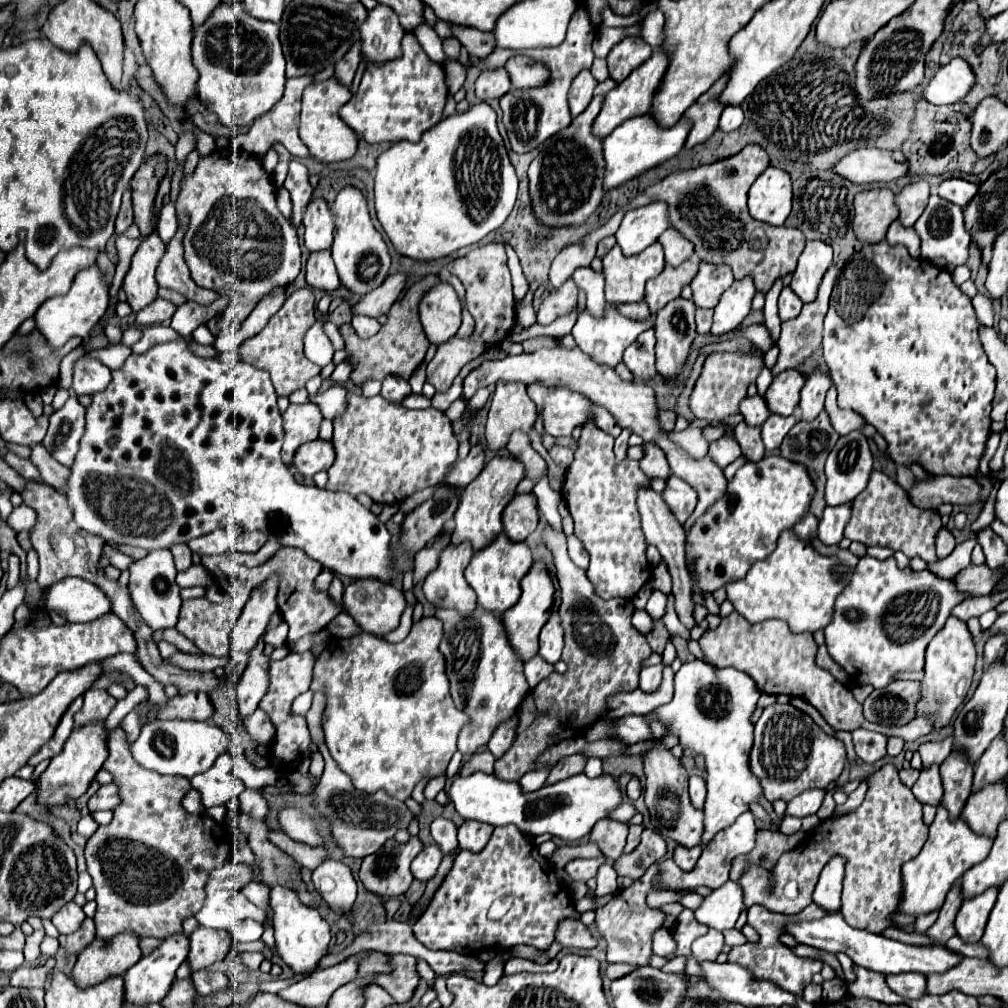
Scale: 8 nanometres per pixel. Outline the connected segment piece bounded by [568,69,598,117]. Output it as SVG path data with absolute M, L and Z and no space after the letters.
M588 69L580 75L576 75L576 79L572 81L570 93L568 93L568 103L570 103L570 109L572 109L572 117L580 115L588 107L596 85L598 85L598 81L592 77L592 73Z

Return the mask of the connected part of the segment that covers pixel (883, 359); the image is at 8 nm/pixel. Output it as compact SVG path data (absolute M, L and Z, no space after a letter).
M886 241L874 243L864 251L854 253L846 265L842 267L834 291L832 291L832 301L830 309L824 319L824 361L830 367L830 377L838 389L838 405L840 407L850 407L856 413L860 413L866 423L874 425L876 431L888 441L888 455L898 463L898 465L910 465L910 463L920 463L926 473L930 475L976 475L978 473L978 461L984 451L984 443L990 435L990 409L992 409L992 397L994 397L994 379L996 379L996 369L988 361L980 339L978 339L978 321L976 321L976 311L970 305L970 297L960 291L958 285L954 285L950 271L938 269L930 261L920 261L910 257L908 249L904 245L888 245Z

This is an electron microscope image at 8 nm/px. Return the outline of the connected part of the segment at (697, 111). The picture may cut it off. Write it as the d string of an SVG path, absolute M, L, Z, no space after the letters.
M720 77L704 95L698 97L698 101L688 107L682 115L682 119L692 121L692 129L688 133L688 139L684 143L684 149L692 149L698 143L704 143L716 129L718 129L718 119L724 109L724 105L718 103L718 93L724 89L726 77Z

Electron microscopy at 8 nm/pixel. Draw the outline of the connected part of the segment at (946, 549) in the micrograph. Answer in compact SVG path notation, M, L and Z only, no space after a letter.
M942 527L942 529L936 533L936 553L938 553L938 557L940 557L940 559L948 557L948 555L952 553L954 545L956 545L956 543L954 543L952 533L950 533L946 527Z

